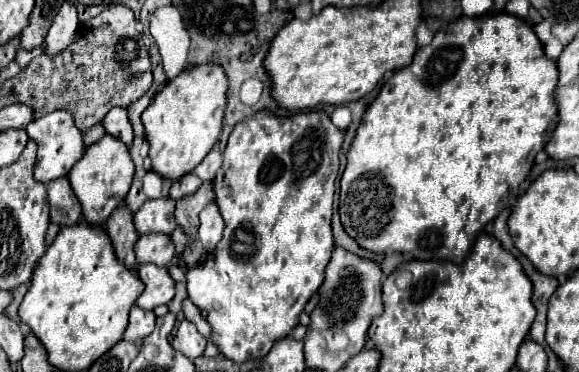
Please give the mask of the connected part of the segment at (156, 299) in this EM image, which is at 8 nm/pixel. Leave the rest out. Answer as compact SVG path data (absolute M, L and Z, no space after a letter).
M152 263L138 269L138 279L144 283L144 291L136 299L136 305L152 311L158 305L166 305L174 297L174 279L168 275L166 267L156 267Z

